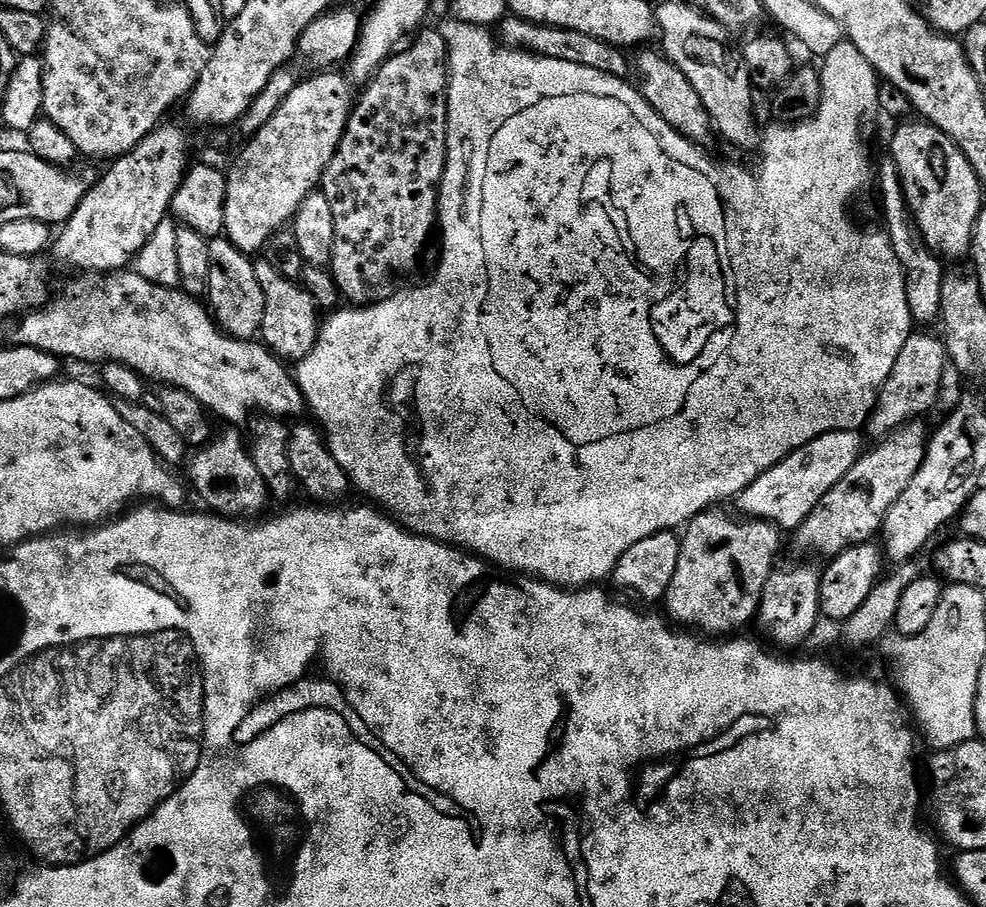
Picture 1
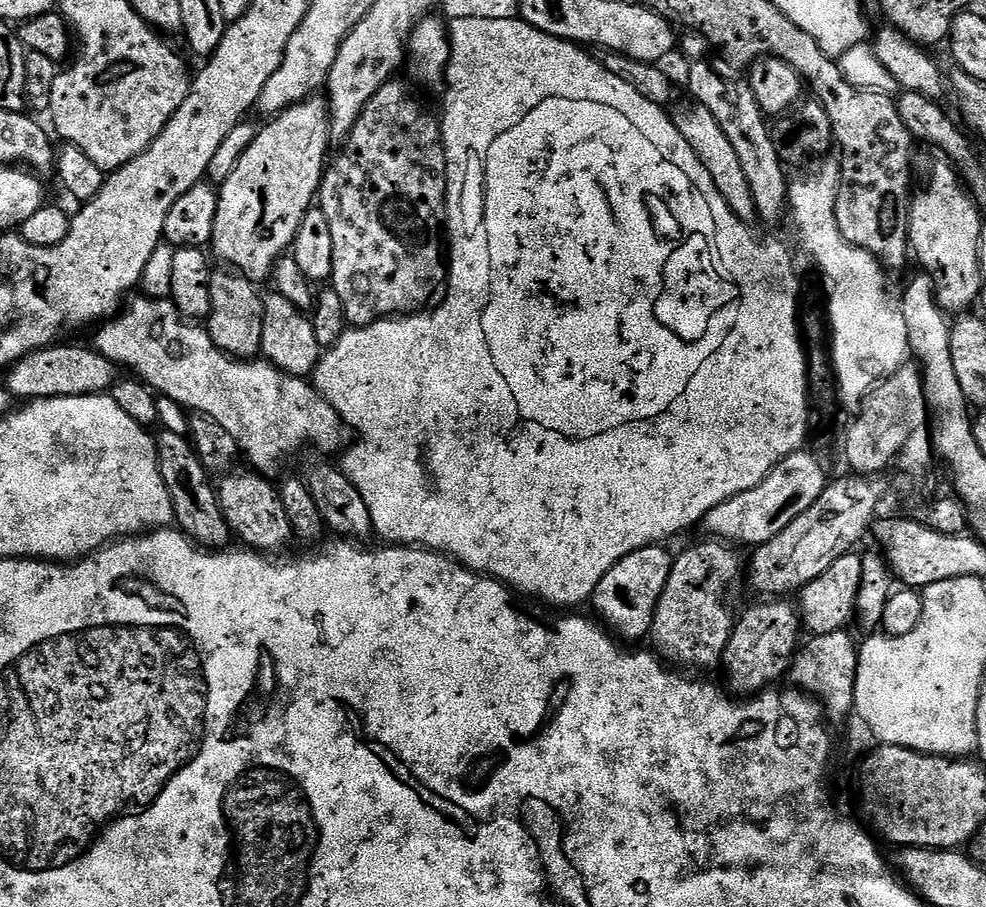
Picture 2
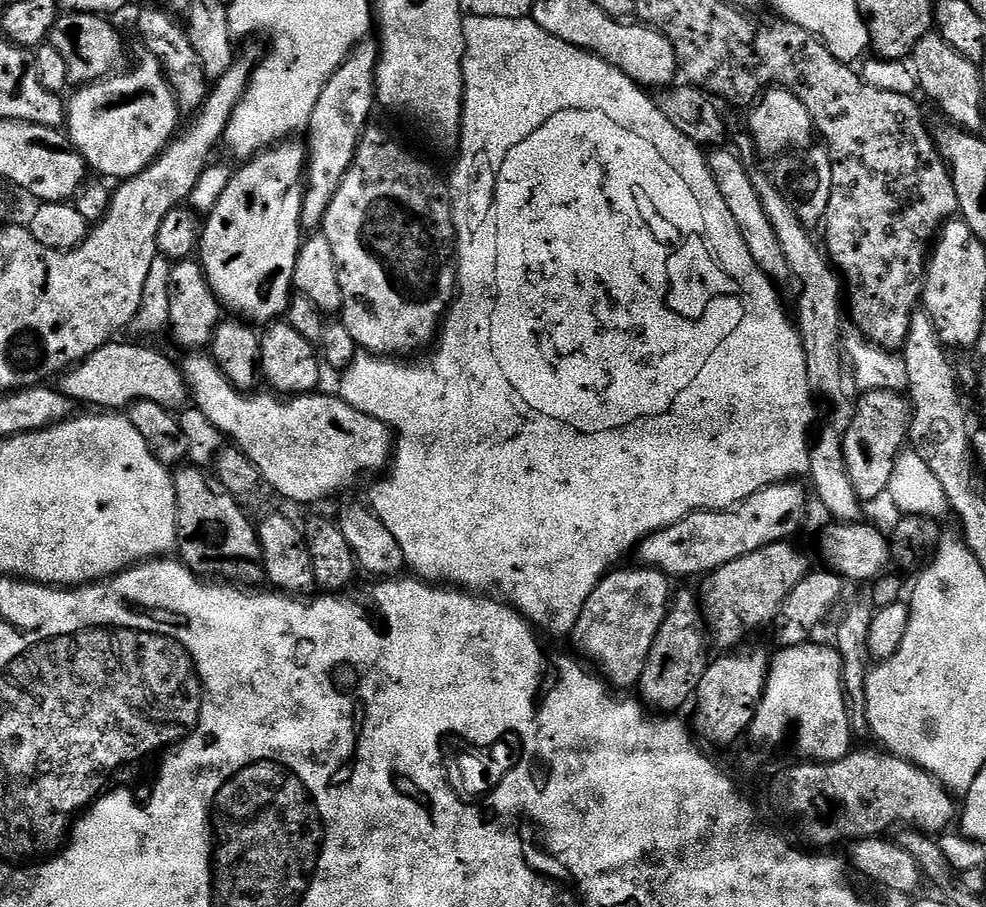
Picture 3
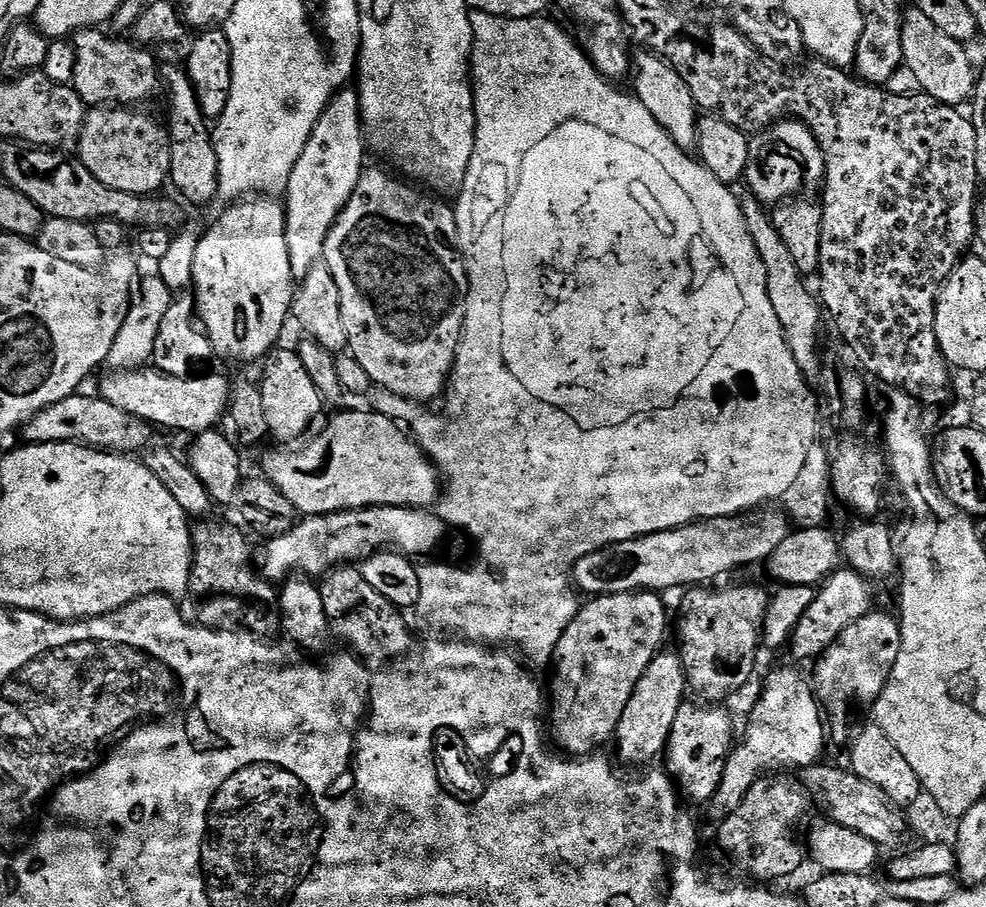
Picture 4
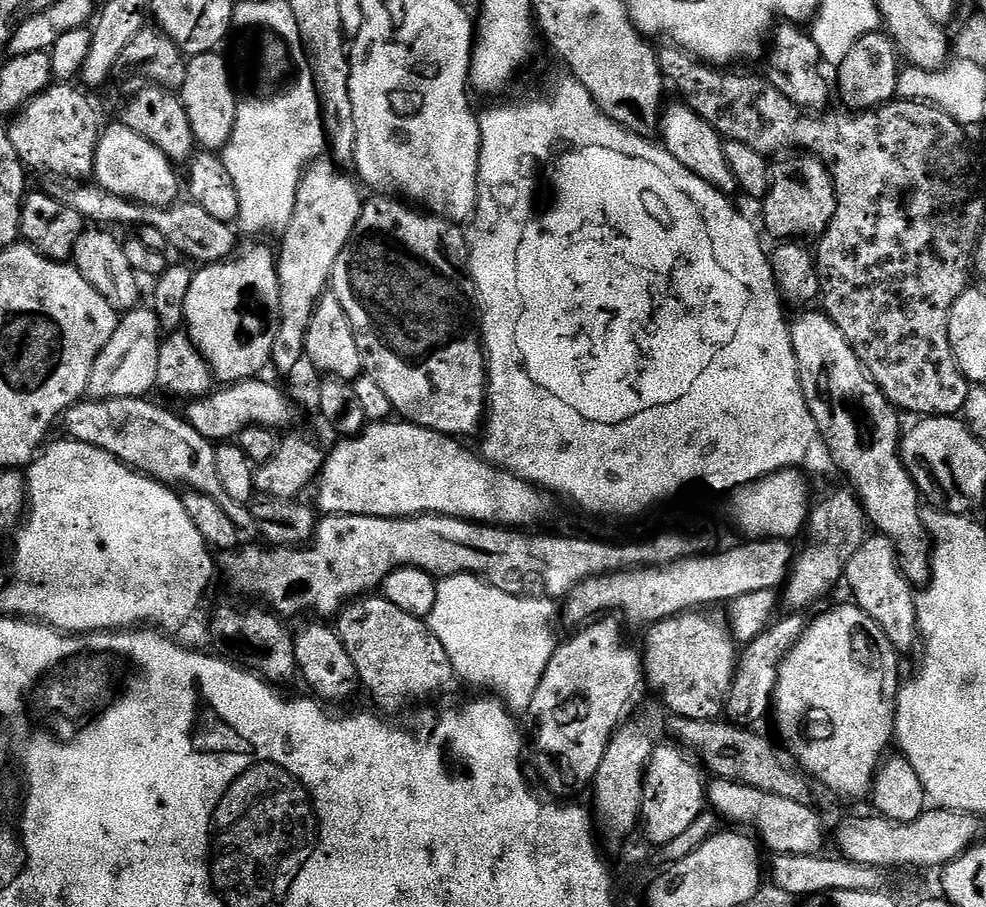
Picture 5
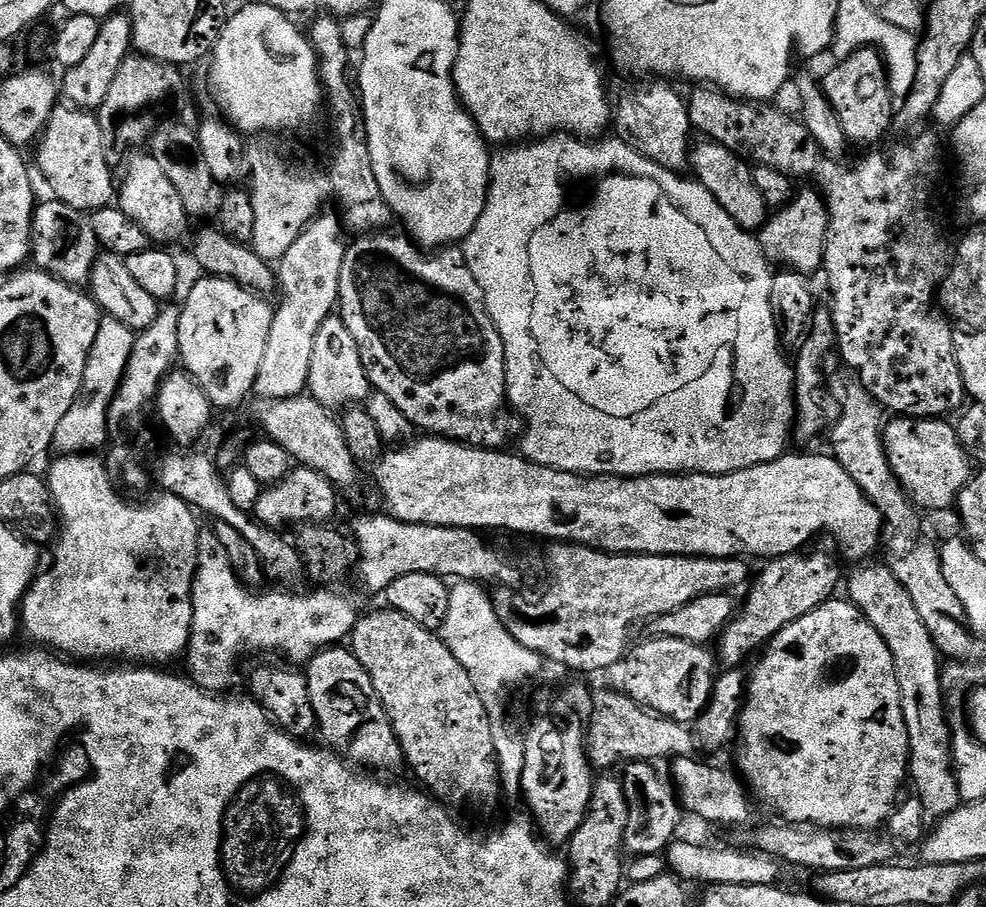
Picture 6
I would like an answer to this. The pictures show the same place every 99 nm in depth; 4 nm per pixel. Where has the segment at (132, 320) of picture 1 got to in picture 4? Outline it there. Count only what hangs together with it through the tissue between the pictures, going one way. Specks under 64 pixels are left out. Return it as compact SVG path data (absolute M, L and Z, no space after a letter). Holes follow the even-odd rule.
M340 412L314 436L299 446L280 446L284 448L276 448L264 456L263 475L286 498L290 498L292 507L301 517L347 512L349 508L425 509L437 503L442 491L442 477L435 464L401 425L381 412Z

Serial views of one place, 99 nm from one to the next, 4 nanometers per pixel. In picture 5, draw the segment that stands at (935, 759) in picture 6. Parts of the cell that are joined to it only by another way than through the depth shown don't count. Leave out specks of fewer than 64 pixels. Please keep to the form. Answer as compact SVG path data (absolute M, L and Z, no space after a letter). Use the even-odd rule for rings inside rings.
M879 534L869 535L864 544L850 558L850 562L844 567L844 580L852 591L851 599L856 607L861 608L890 638L890 642L896 647L897 653L917 651L918 641L921 639L920 623L916 613L916 597L913 585L908 583L906 577L900 573L900 566L896 563L896 551L894 546L885 536Z

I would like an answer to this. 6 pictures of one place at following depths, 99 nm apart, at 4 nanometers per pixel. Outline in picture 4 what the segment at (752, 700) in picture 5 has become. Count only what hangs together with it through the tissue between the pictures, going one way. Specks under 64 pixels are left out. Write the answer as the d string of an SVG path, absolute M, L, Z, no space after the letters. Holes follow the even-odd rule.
M847 566L837 567L836 571L819 585L814 602L798 621L790 641L790 653L792 652L794 658L792 660L800 662L798 660L810 659L811 661L813 658L823 656L824 651L834 644L850 625L858 622L858 618L862 618L866 613L873 611L871 587L873 588L873 585L859 572Z

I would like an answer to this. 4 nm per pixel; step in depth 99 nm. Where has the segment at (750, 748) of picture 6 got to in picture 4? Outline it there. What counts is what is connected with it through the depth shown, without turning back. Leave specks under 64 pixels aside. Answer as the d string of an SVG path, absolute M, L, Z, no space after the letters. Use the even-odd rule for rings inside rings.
M873 610L858 618L842 633L834 644L824 651L823 656L815 661L816 678L814 684L821 701L832 711L830 720L831 739L847 745L850 740L850 724L843 720L847 714L848 700L857 700L860 704L871 705L884 692L886 682L898 662L900 649L900 621L895 615L887 616L884 612Z

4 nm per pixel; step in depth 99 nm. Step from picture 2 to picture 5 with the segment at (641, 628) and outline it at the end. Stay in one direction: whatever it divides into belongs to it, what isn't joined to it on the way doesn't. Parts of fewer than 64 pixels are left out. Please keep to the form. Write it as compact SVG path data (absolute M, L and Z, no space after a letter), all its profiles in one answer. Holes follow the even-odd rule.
M608 614L573 631L576 633L565 644L564 641L557 643L550 666L546 666L542 682L538 682L538 690L534 690L534 702L530 702L527 711L533 720L530 744L536 747L536 768L552 792L572 792L575 788L587 789L591 785L598 774L598 766L602 766L602 754L606 754L608 743L625 719L624 711L632 695L639 690L640 684L642 688L642 652L639 647L628 645L623 627L625 625L615 615Z

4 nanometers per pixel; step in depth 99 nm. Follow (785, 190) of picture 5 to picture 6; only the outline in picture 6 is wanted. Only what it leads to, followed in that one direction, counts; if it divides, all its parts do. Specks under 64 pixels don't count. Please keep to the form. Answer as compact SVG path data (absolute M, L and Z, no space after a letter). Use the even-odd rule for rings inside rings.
M812 186L795 193L791 204L773 211L759 229L760 248L769 264L784 270L799 272L811 277L811 272L819 273L824 267L824 245L828 242L828 205L819 191Z

